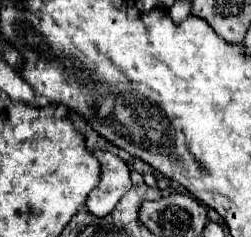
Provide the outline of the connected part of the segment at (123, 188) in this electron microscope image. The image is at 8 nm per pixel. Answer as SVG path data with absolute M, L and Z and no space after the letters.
M94 152L94 156L100 160L102 178L100 186L92 190L92 196L88 196L86 208L96 216L106 216L108 212L114 210L120 198L132 188L130 168L122 158L110 152Z

